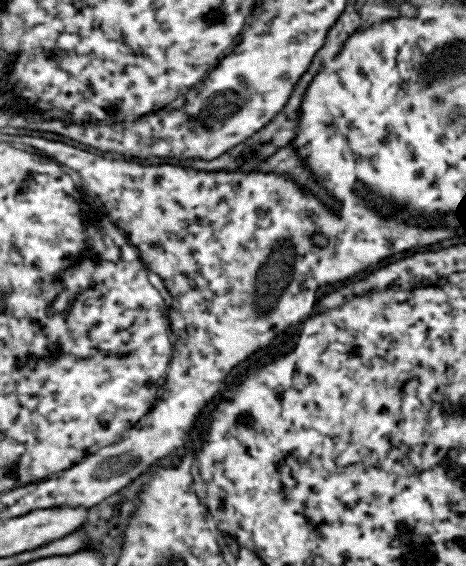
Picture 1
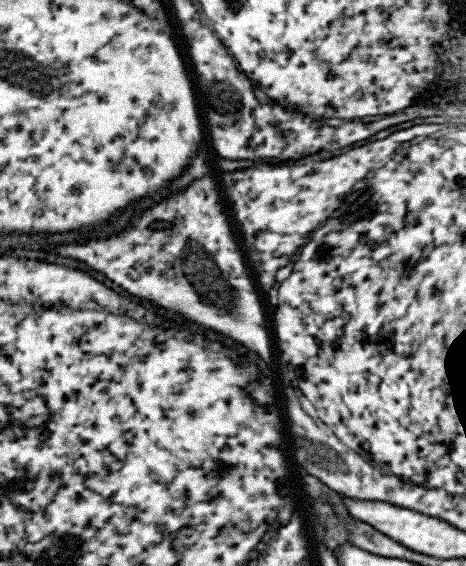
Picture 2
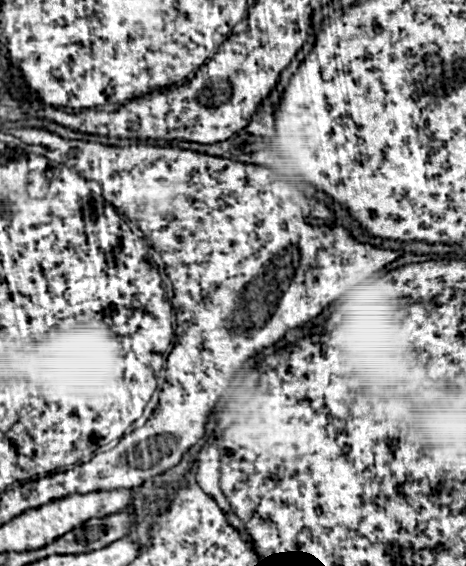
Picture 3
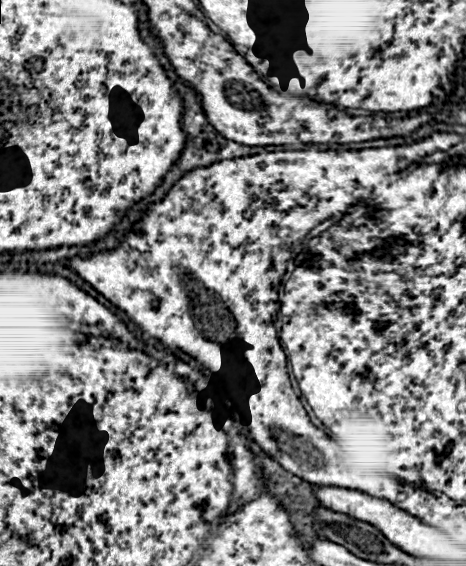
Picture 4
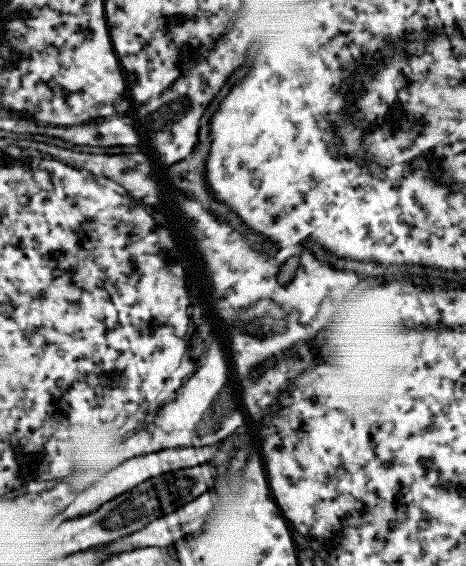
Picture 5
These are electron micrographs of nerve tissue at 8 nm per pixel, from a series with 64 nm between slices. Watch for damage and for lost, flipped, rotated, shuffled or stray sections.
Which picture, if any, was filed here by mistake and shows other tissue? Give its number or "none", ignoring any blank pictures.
none

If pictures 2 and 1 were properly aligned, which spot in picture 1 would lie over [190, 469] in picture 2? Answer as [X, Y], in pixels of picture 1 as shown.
[301, 462]

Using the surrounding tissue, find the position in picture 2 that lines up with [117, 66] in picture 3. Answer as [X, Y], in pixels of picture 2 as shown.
[329, 84]

